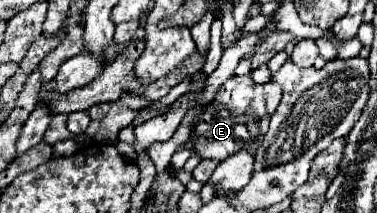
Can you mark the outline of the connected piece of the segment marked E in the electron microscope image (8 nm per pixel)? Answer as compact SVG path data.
M231 76L225 80L213 102L205 106L193 124L191 150L201 160L225 160L241 150L255 152L269 128L269 118L281 100L281 86L275 82L255 84L251 76Z

